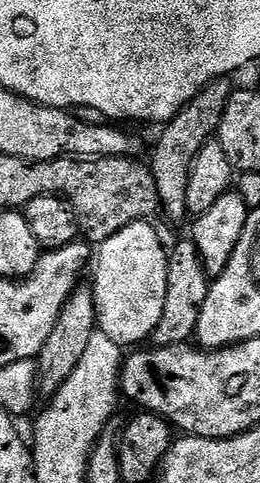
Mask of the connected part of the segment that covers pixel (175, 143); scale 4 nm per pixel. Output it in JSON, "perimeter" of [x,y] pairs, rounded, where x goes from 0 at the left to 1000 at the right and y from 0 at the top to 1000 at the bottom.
{"perimeter":[[[885,159],[819,166],[788,182],[773,182],[773,190],[758,190],[758,199],[742,199],[727,217],[696,224],[696,232],[677,244],[662,244],[615,267],[627,271],[615,273],[612,288],[596,294],[596,313],[585,315],[581,327],[573,325],[573,342],[588,356],[588,373],[604,381],[604,406],[623,441],[642,441],[662,451],[662,455],[654,453],[662,462],[723,449],[712,398],[727,391],[727,356],[742,348],[742,331],[758,331],[758,315],[773,315],[773,306],[788,306],[788,298],[815,292],[842,275],[850,240],[865,240],[865,215],[881,215],[881,199],[896,184],[888,170]]]}

